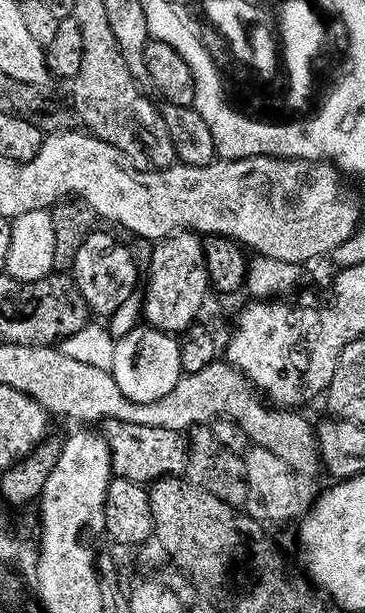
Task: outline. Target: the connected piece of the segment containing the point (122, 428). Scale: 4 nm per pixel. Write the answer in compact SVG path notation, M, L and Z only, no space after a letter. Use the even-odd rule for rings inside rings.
M111 421L106 424L105 435L115 458L115 475L120 480L154 485L160 479L177 479L186 476L187 470L192 470L193 448L184 432Z

